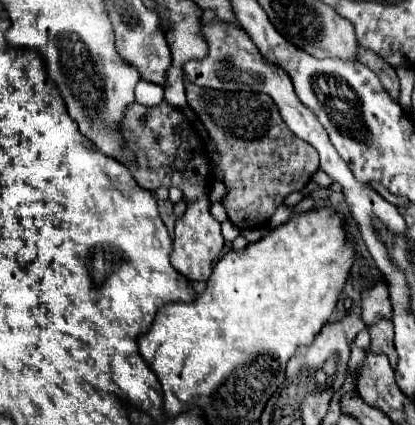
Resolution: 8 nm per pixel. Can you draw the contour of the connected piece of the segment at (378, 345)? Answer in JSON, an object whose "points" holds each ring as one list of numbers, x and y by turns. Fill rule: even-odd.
{"points":[[379,320,377,324,369,326,369,336,371,336,371,352,375,354,385,354,391,362,391,366,397,366,397,352,393,346,393,322,389,320]]}

